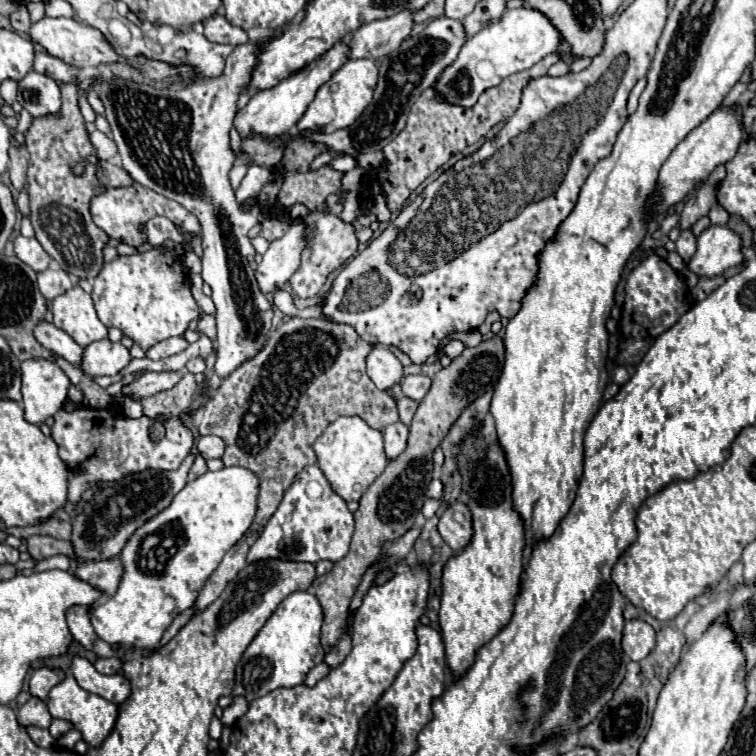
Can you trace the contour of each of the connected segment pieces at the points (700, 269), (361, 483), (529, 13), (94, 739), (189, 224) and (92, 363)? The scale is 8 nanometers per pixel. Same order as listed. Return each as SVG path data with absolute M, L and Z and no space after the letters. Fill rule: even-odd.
M708 226L698 236L698 248L688 262L688 270L698 276L718 276L726 268L742 264L742 238L728 226Z
M340 416L334 420L314 442L314 452L318 456L318 466L326 474L334 492L346 502L360 500L368 486L386 468L384 454L384 434L368 426L360 416Z
M522 6L522 8L506 10L500 22L486 26L464 44L458 58L440 74L436 88L452 104L460 104L466 108L474 106L478 96L484 90L498 86L500 80L510 74L516 74L534 66L544 56L552 52L560 52L562 44L564 42L562 42L560 30L548 20L548 16L544 16L542 12L536 12L536 8Z
M68 674L56 688L52 688L50 702L48 702L50 716L70 722L74 730L82 734L82 740L92 748L100 748L100 744L108 738L108 732L112 732L112 724L116 724L116 708L118 708L116 704L82 690L72 674Z
M132 184L126 188L110 188L104 194L92 198L90 202L90 214L96 222L96 226L100 226L104 232L108 232L110 238L122 240L134 248L140 248L142 244L148 242L146 232L140 230L140 224L146 226L146 222L154 216L166 216L170 218L186 236L198 236L200 234L200 222L196 220L196 216L192 216L192 212L188 212L184 206L180 206L178 202L160 196L158 192L152 192L150 188L144 188L140 184Z
M108 338L92 342L84 348L82 370L90 376L114 376L130 364L132 356L124 344L114 344Z

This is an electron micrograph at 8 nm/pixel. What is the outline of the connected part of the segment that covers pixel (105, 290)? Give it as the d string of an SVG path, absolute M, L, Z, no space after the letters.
M176 244L174 252L140 252L134 256L118 256L112 262L106 262L102 272L94 280L92 300L98 312L98 318L110 328L120 328L130 336L142 350L148 350L152 344L182 336L192 320L198 320L200 308L190 294L188 270L182 264L182 256L188 248Z

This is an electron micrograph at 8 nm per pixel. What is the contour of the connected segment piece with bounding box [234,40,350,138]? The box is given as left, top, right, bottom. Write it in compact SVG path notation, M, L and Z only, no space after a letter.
M340 40L326 54L322 54L320 58L316 58L314 62L310 62L308 66L304 66L302 70L298 70L296 74L288 76L278 86L256 92L250 98L250 102L242 110L236 112L234 126L240 132L240 136L246 138L246 136L258 136L258 134L262 134L262 136L284 134L292 126L296 126L296 122L300 120L300 116L304 116L308 104L312 102L316 90L332 78L332 74L348 60L348 54L350 54L350 46Z

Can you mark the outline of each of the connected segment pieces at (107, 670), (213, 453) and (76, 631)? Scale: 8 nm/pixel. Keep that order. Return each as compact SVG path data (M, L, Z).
M98 658L94 662L94 666L100 674L118 674L118 672L122 672L122 660L120 658Z
M202 436L198 442L196 442L196 450L198 454L204 458L204 460L210 460L210 458L222 458L224 454L224 440L220 440L220 436Z
M72 606L66 614L68 620L68 628L72 632L72 636L88 650L92 650L94 640L98 638L92 624L90 624L90 610L86 606Z

